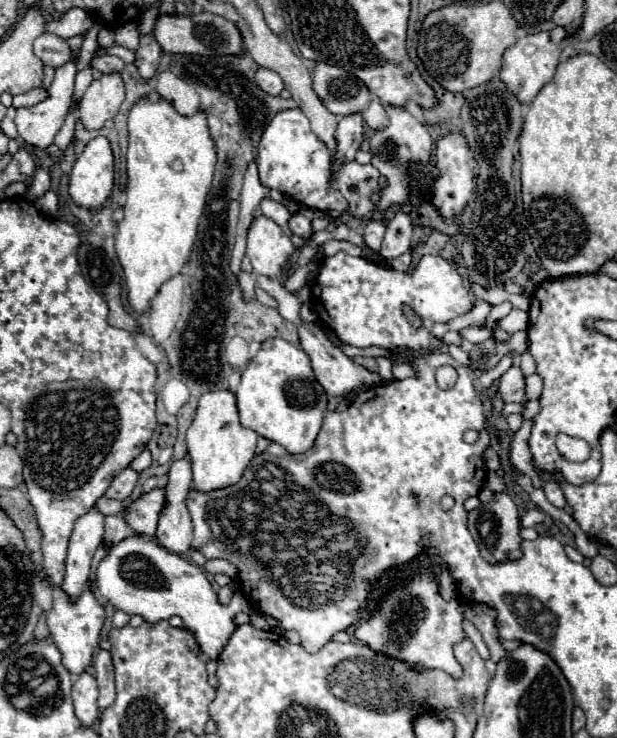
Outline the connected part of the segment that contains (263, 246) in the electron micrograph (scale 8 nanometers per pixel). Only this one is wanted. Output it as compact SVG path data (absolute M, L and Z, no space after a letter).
M257 215L253 217L247 233L247 257L251 259L253 271L257 275L267 275L267 277L283 277L283 265L287 265L287 257L295 251L295 245L291 243L291 237L269 217Z

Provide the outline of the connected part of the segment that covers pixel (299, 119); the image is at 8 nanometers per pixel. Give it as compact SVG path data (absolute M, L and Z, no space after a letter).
M287 109L273 117L257 147L257 167L259 179L265 187L285 193L285 197L293 199L301 207L321 211L345 211L349 207L347 199L331 185L331 151L311 131L311 125L301 109Z

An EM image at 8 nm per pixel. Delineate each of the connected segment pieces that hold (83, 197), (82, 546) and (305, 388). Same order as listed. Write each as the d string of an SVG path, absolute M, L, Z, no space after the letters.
M95 137L75 159L69 175L69 195L85 209L105 203L113 187L113 153L105 137Z
M91 509L75 523L65 559L65 579L61 583L61 589L71 601L75 601L87 587L93 553L103 543L103 527L105 517L97 509Z
M267 339L261 343L259 353L241 375L235 397L241 425L279 443L289 453L305 453L313 447L327 413L327 395L313 375L307 353L283 339Z

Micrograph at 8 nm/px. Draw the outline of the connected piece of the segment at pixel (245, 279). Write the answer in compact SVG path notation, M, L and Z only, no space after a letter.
M245 271L239 273L239 287L243 291L245 301L255 299L255 277L251 273L245 273Z

